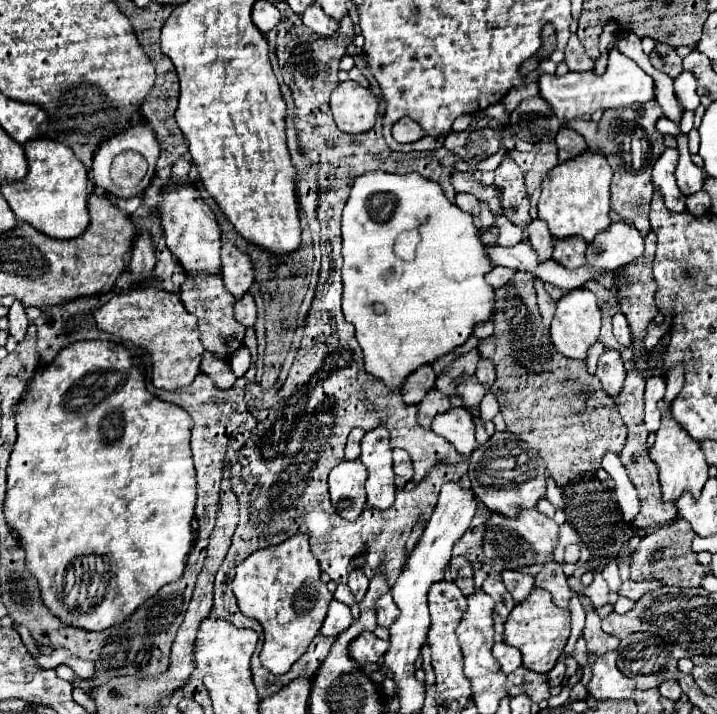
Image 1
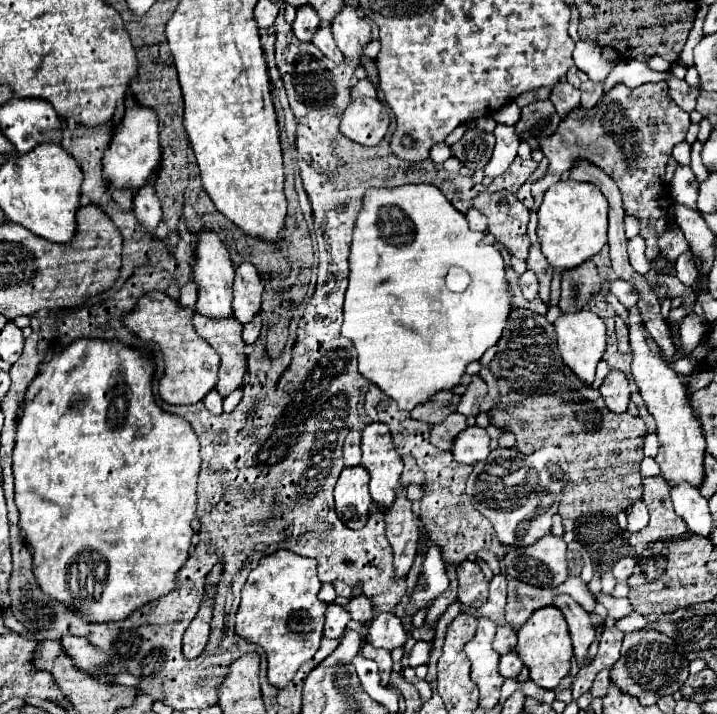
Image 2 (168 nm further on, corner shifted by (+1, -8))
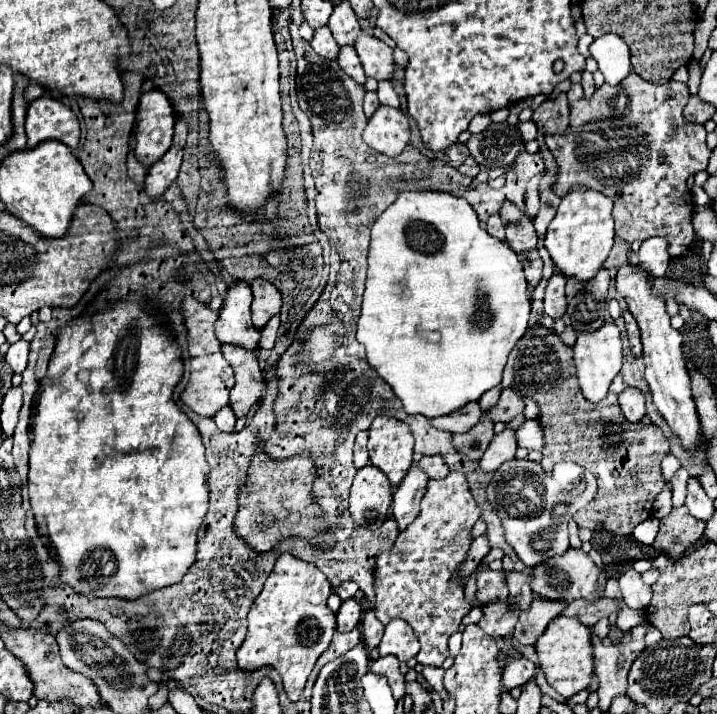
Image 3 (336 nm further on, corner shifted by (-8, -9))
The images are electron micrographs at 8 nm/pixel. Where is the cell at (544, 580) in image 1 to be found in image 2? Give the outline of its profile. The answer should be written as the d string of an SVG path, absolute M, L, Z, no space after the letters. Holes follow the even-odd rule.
M558 595L554 605L564 613L566 621L568 621L572 645L574 645L574 655L576 655L578 667L582 667L584 661L588 659L588 647L596 635L596 631L590 623L590 615L568 595Z

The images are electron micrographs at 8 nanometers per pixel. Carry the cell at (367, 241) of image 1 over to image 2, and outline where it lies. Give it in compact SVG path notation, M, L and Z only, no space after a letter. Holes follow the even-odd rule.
M402 185L392 189L368 189L364 197L362 211L358 215L356 227L354 227L354 239L350 247L350 277L348 277L348 291L344 301L344 325L342 335L346 339L352 339L356 351L358 351L358 371L362 377L378 385L390 399L398 403L400 409L412 411L416 405L430 401L438 391L448 391L456 385L460 385L462 375L466 373L468 363L480 361L486 349L498 343L498 339L504 333L504 325L508 321L508 313L512 311L512 295L508 291L506 281L506 265L500 255L500 251L484 241L484 233L472 231L468 227L466 217L444 197L444 193L434 185Z

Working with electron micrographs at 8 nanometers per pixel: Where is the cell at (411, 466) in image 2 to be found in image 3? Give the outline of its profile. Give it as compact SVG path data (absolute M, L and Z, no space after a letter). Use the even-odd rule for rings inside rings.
M423 456L417 464L429 478L435 478L435 480L445 478L449 474L449 468L445 466L445 462L441 458L437 458L437 456Z

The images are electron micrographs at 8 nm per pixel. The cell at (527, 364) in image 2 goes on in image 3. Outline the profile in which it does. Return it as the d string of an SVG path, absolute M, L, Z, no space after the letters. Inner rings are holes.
M543 324L529 326L527 332L523 334L523 338L517 342L517 348L519 348L519 354L515 360L515 384L517 384L515 390L521 396L533 398L533 402L537 402L537 406L539 406L537 420L545 434L545 446L541 450L541 454L543 454L541 466L555 466L557 462L571 460L571 462L577 462L583 468L587 468L597 478L597 484L599 484L595 500L591 500L587 508L575 512L573 520L581 528L589 528L589 530L597 530L601 526L601 530L609 530L615 534L631 534L631 530L639 522L651 518L653 500L665 486L665 482L661 478L661 460L669 452L669 442L663 436L661 428L647 420L641 420L641 422L625 420L625 416L621 414L621 408L617 404L617 396L611 392L607 394L605 400L601 400L597 404L585 400L585 396L581 394L581 388L577 384L571 348L559 338L559 334L545 328Z

